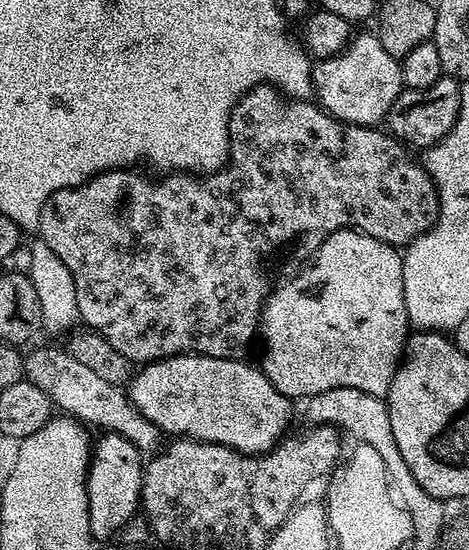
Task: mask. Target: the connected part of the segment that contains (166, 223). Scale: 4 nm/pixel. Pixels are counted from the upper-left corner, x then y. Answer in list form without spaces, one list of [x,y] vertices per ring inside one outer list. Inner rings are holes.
[[[262,85],[255,86],[254,89],[243,94],[236,102],[236,106],[232,110],[230,116],[230,124],[228,125],[228,161],[226,165],[215,171],[211,176],[193,176],[187,172],[168,172],[163,175],[161,182],[152,183],[144,174],[139,174],[139,169],[125,168],[123,170],[107,170],[101,174],[96,174],[88,182],[83,182],[80,186],[67,186],[58,192],[54,192],[46,200],[46,204],[42,204],[42,212],[40,213],[40,225],[38,227],[38,238],[46,244],[46,248],[50,248],[50,252],[54,252],[62,264],[66,264],[66,268],[70,268],[72,279],[74,280],[74,296],[78,304],[78,312],[80,313],[79,321],[83,323],[87,329],[93,330],[96,334],[101,334],[106,340],[106,344],[110,344],[110,348],[114,348],[114,352],[122,352],[122,356],[126,356],[128,361],[133,364],[147,364],[149,362],[160,362],[164,358],[173,358],[179,354],[201,354],[202,356],[214,356],[215,358],[235,358],[244,360],[249,357],[248,349],[252,346],[252,337],[255,339],[258,334],[260,325],[260,311],[264,308],[264,299],[270,293],[270,285],[268,286],[268,273],[279,264],[283,258],[288,258],[291,254],[308,254],[307,256],[315,255],[319,250],[320,245],[326,241],[335,230],[342,230],[348,227],[362,230],[364,233],[374,236],[383,242],[389,242],[390,245],[397,248],[407,247],[409,242],[413,242],[418,236],[422,236],[431,228],[434,223],[440,220],[440,197],[436,194],[436,185],[432,183],[432,177],[424,169],[419,161],[416,162],[411,158],[409,147],[403,142],[397,142],[395,138],[389,136],[383,129],[373,128],[371,126],[355,126],[349,122],[341,122],[335,118],[333,114],[328,113],[323,106],[312,100],[293,100],[280,93],[275,86]]]

